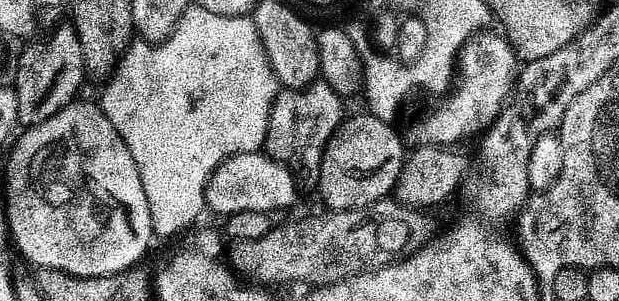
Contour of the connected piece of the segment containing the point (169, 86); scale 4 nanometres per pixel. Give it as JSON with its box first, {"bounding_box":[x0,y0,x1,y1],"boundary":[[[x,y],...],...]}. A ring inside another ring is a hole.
{"bounding_box":[99,17,283,238],"boundary":[[[247,17],[243,25],[215,25],[215,33],[211,33],[211,37],[215,37],[215,49],[187,49],[187,53],[191,53],[191,57],[187,57],[187,61],[175,61],[175,65],[167,65],[167,53],[171,53],[171,45],[175,45],[173,36],[159,44],[144,41],[134,42],[125,56],[120,58],[120,62],[116,66],[116,70],[123,73],[123,101],[111,101],[111,90],[108,87],[102,90],[99,99],[103,113],[113,123],[114,129],[121,135],[122,141],[126,143],[133,155],[134,162],[137,163],[139,174],[143,179],[146,198],[149,199],[150,203],[154,234],[158,238],[159,236],[173,237],[187,228],[187,230],[190,230],[197,223],[195,221],[206,210],[207,185],[216,170],[224,162],[231,157],[237,157],[243,153],[256,153],[264,148],[273,105],[283,91],[283,86],[280,84],[277,74],[273,72],[268,53],[265,51],[263,41],[260,39],[259,29],[252,18]],[[223,37],[235,37],[235,41],[231,41],[231,45],[223,45]],[[127,57],[135,57],[135,61],[131,61],[131,69],[127,69]]]}

